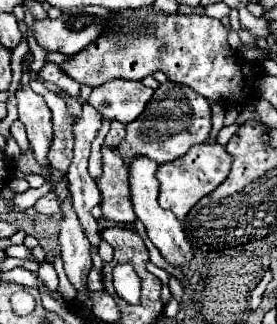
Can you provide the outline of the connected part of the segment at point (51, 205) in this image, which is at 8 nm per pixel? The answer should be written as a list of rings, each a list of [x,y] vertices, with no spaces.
[[[46,193],[44,197],[40,197],[34,205],[34,209],[38,213],[44,213],[44,215],[54,215],[58,213],[58,201],[56,201],[56,195],[54,193]]]

